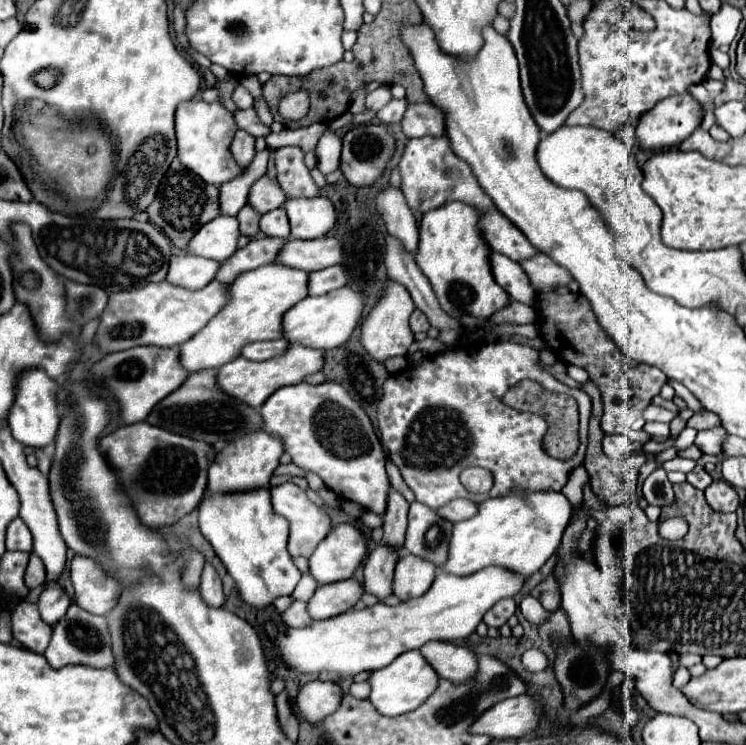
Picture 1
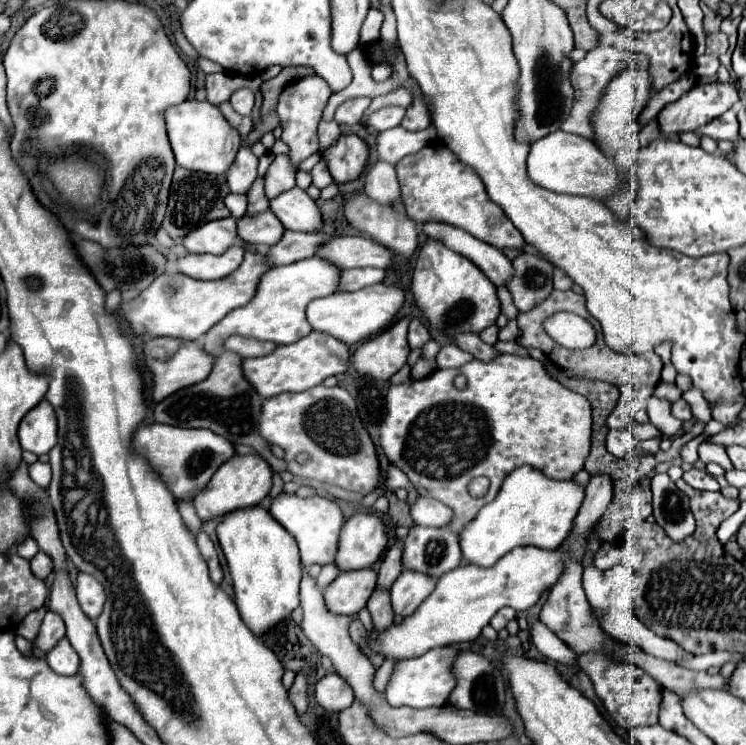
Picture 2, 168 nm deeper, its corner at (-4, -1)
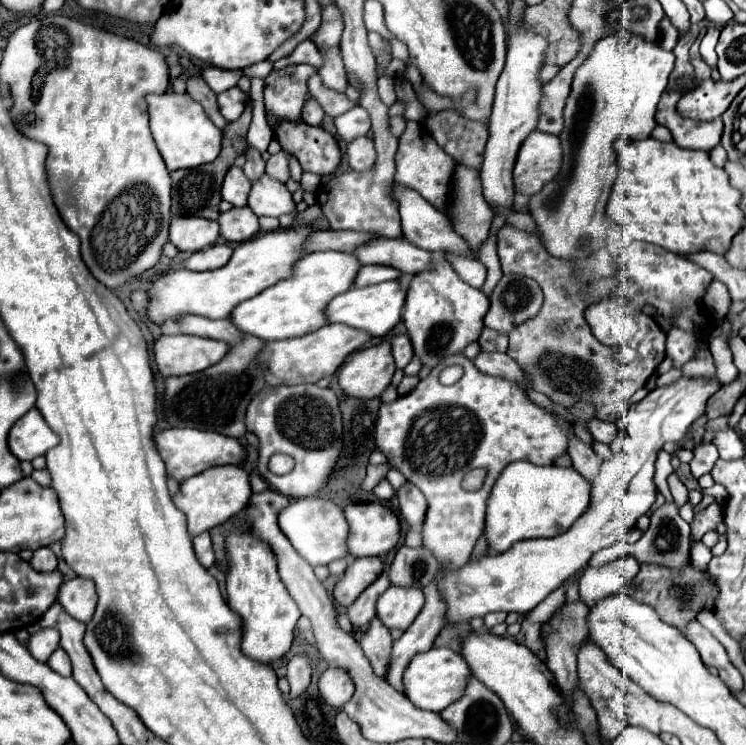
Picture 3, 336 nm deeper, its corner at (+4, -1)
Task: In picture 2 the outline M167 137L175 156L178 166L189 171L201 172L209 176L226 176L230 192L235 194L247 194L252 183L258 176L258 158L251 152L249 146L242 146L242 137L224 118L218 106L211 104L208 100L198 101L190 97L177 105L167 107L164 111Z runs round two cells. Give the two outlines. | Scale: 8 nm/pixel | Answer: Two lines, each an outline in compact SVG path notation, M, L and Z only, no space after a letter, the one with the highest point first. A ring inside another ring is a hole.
M190 97L164 111L167 137L178 166L209 176L222 176L235 161L242 137L224 118L218 106L208 100L198 101Z
M241 146L238 149L235 161L225 176L231 193L247 194L258 176L258 158L251 152L249 146Z

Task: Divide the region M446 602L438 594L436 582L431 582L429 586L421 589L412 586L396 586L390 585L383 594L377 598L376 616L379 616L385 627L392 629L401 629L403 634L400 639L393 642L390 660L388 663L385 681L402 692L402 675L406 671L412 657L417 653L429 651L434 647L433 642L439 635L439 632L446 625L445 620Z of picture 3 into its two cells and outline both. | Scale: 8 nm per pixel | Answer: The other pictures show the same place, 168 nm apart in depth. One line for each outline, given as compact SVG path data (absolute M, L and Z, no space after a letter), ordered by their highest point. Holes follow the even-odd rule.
M436 582L422 589L425 594L425 603L409 628L403 632L400 639L393 642L390 660L388 663L385 681L402 692L402 675L406 671L412 657L417 653L429 651L434 647L433 642L439 632L446 625L446 602L438 594Z
M391 584L377 598L376 616L390 630L398 628L405 632L421 612L425 601L425 594L420 587Z

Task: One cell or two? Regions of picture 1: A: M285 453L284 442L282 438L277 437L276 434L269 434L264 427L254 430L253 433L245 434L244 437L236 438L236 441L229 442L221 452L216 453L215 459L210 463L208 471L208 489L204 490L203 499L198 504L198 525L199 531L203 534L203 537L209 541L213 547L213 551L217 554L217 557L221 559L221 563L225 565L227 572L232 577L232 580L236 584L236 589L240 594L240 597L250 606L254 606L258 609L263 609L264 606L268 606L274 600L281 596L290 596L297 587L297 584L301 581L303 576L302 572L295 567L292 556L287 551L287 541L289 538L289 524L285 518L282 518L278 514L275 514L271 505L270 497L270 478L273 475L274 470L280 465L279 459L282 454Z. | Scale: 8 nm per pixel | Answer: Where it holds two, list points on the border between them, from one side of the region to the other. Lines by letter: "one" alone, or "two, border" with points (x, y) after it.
A: two, border (208, 488), (211, 492), (241, 492), (245, 489), (269, 488)

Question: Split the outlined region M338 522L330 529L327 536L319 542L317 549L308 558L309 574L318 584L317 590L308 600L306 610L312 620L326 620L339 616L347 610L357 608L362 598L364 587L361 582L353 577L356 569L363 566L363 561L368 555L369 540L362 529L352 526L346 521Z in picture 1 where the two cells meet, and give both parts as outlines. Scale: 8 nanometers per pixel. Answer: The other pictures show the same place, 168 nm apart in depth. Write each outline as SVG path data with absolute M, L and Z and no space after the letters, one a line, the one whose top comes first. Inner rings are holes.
M339 521L335 527L330 529L327 536L319 542L317 549L308 558L306 574L309 574L318 585L326 586L332 584L332 582L353 577L356 569L363 566L363 561L366 555L368 555L369 540L366 539L362 529L358 529L346 521L342 522L343 524Z
M354 577L326 586L318 585L307 602L307 614L312 620L326 620L339 616L347 610L357 608L363 593L365 591L362 583Z

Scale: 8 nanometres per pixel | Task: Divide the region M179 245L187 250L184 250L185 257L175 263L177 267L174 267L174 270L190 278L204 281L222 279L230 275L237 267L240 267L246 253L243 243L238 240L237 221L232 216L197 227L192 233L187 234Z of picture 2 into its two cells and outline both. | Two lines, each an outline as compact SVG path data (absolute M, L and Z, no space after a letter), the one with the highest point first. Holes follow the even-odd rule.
M230 216L197 227L179 245L185 247L187 250L184 251L188 254L219 255L238 241L237 221Z
M240 241L219 255L185 253L183 254L185 257L175 263L177 267L174 267L174 270L190 278L204 281L222 279L240 267L244 253L246 250Z

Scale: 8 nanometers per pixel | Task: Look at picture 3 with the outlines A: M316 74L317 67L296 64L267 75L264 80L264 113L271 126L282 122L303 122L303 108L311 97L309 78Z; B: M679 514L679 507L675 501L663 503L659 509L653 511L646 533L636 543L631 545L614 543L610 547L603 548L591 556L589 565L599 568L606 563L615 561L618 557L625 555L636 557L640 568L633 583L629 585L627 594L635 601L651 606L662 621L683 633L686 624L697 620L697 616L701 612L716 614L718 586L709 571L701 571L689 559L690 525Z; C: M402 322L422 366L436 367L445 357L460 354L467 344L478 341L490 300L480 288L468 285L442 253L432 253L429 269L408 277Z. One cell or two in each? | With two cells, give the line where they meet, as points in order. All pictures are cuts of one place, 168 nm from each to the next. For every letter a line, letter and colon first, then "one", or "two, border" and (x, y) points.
A: one
B: two, border (689, 559), (681, 568), (677, 569), (654, 563), (640, 564)
C: one

